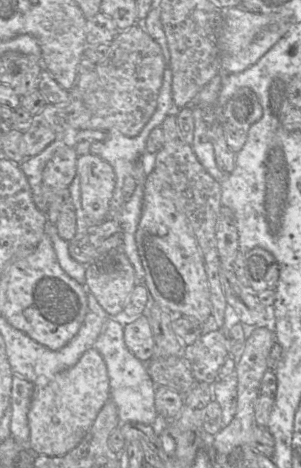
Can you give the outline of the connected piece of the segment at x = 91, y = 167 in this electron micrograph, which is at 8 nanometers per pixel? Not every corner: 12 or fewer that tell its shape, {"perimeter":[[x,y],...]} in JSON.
{"perimeter":[[78,156],[81,202],[92,224],[109,217],[112,166]]}

